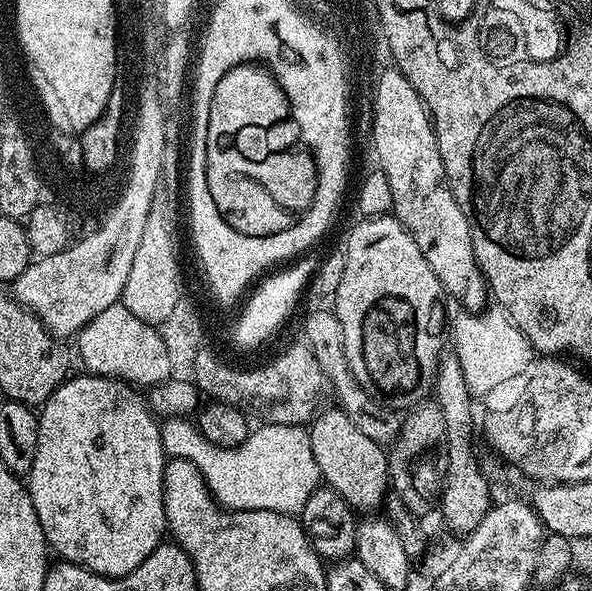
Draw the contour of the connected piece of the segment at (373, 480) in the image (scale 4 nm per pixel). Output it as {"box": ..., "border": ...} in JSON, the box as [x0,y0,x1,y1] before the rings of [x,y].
{"box":[307,406,391,514],"border":[[[332,406],[326,412],[318,411],[307,431],[311,454],[315,454],[315,466],[319,466],[322,481],[335,489],[358,513],[369,514],[380,509],[391,486],[386,449],[367,438],[338,406]]]}

